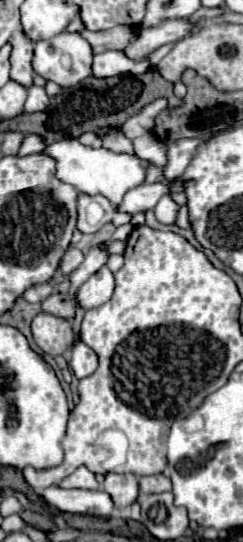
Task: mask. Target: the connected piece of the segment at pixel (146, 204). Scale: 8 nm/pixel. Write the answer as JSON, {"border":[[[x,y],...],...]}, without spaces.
{"border":[[[174,179],[174,181],[164,181],[164,183],[144,183],[138,189],[132,189],[126,193],[122,205],[118,205],[120,211],[124,213],[138,213],[138,211],[148,211],[154,209],[158,199],[168,193],[184,193],[186,181],[184,179]]]}

